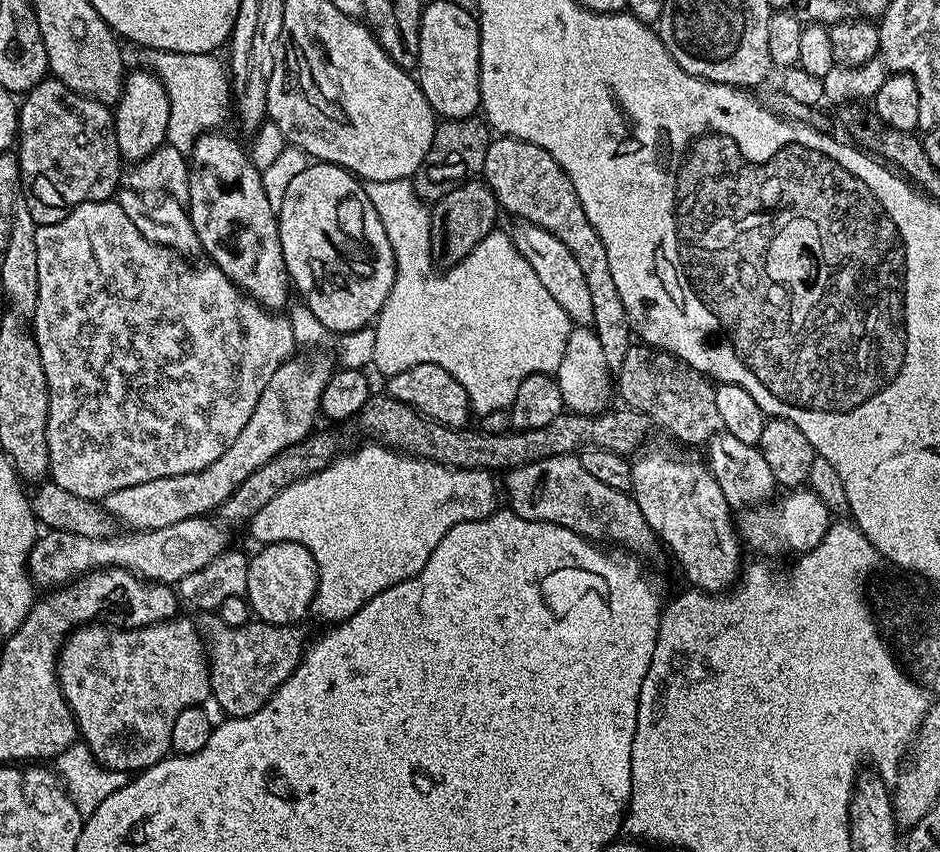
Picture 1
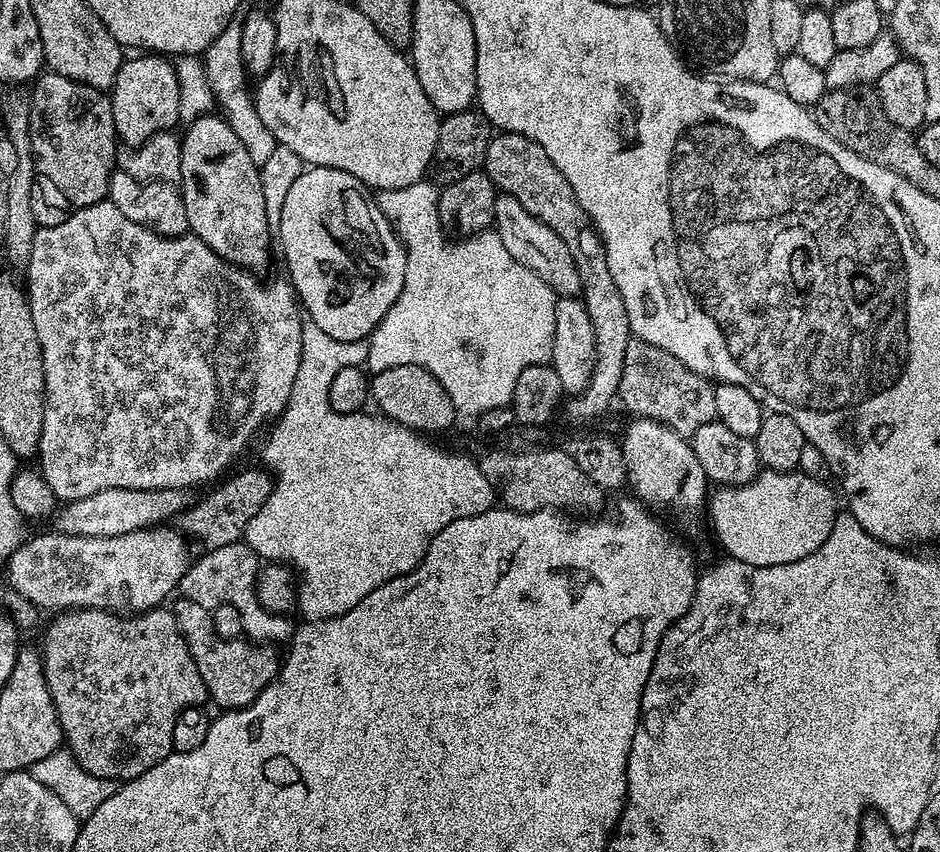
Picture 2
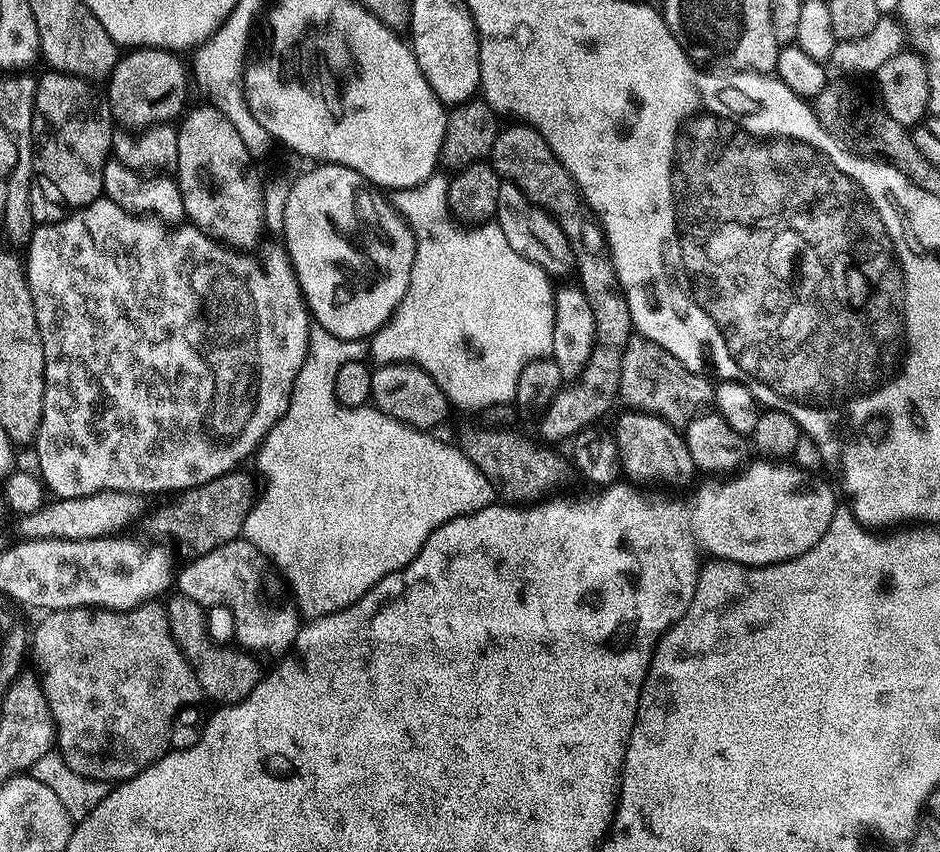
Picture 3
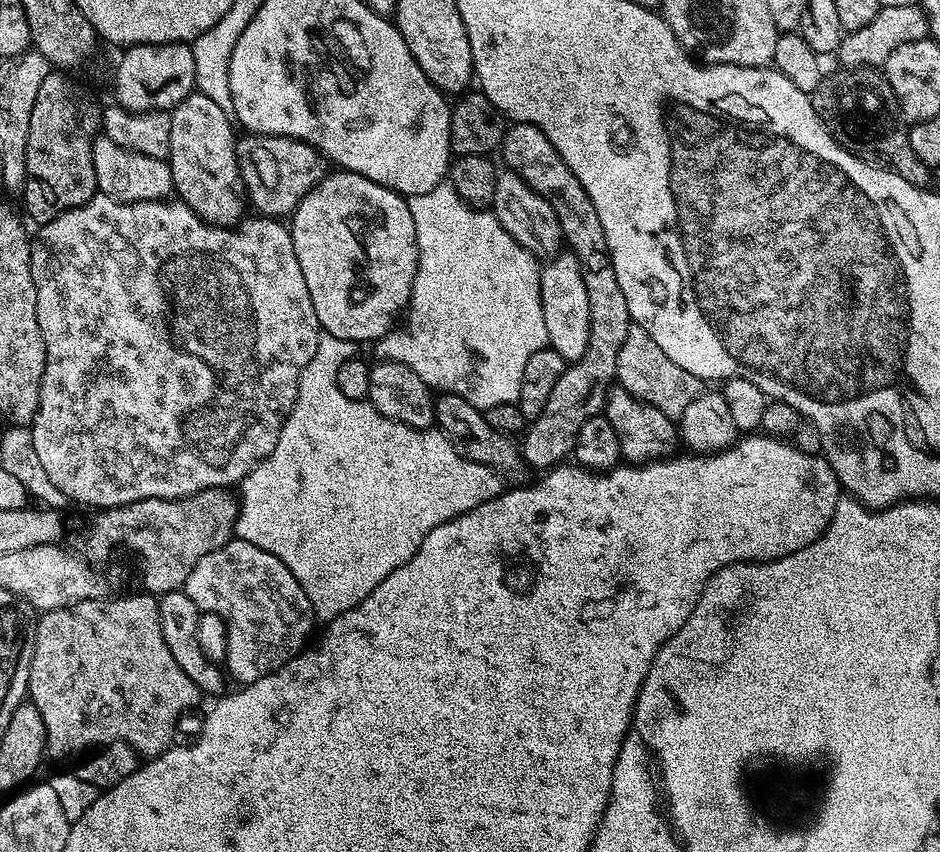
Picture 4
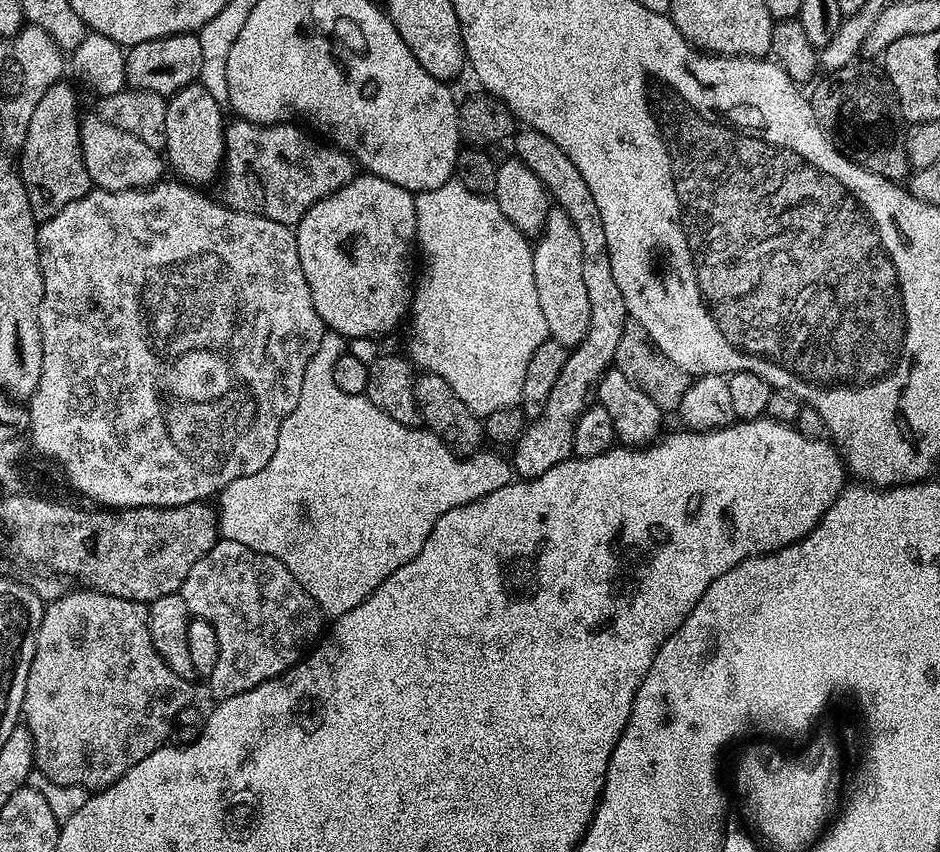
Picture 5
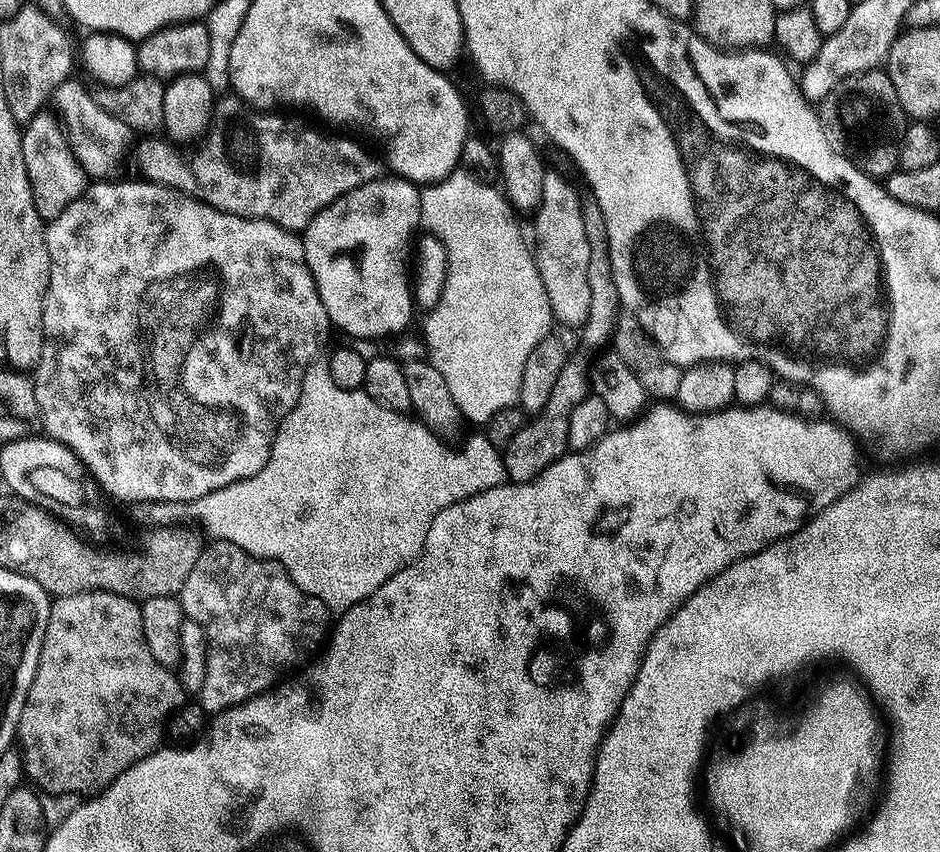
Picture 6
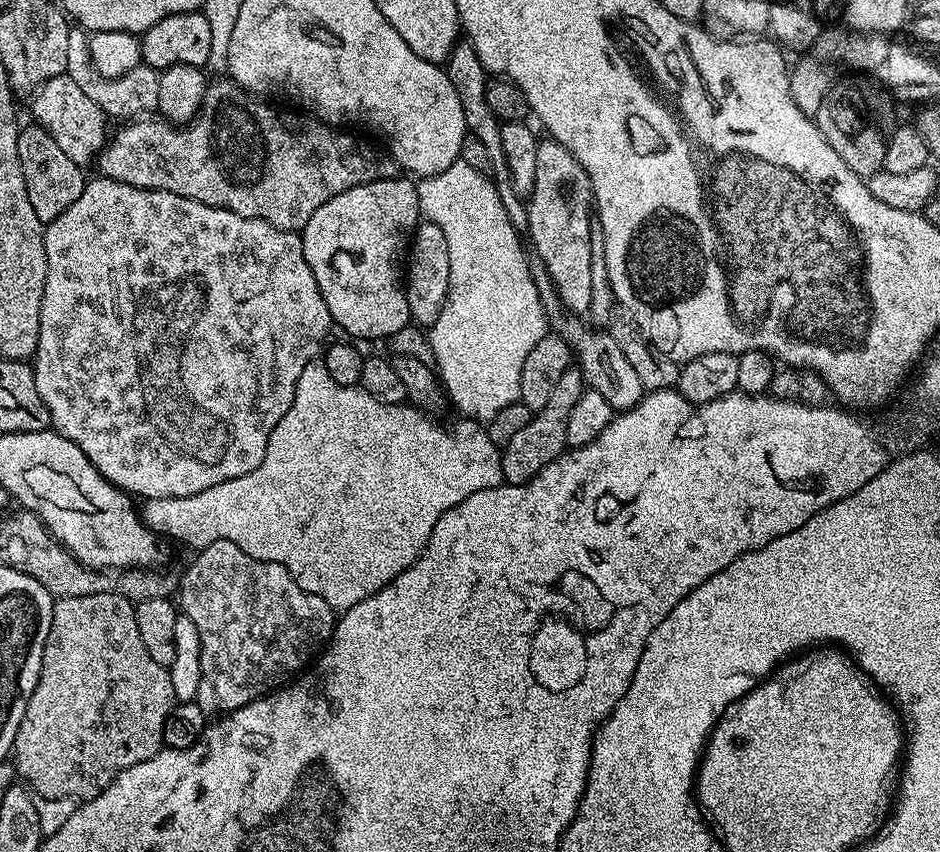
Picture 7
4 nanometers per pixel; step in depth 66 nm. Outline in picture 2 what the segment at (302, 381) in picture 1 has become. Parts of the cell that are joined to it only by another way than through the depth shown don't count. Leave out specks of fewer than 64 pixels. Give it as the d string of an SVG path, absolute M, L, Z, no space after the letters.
M178 488L166 490L98 490L98 494L90 494L90 498L67 501L55 513L55 531L67 535L114 536L129 534L130 531L142 531L155 528L168 522L172 516L179 517L188 507L190 497L187 491Z

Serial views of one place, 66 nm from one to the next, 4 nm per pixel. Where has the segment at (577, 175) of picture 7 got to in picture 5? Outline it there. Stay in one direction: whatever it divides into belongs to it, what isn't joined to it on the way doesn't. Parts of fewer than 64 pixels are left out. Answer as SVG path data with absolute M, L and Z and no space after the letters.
M549 207L548 220L532 250L532 261L538 306L542 306L542 314L546 314L549 337L571 350L586 338L590 326L590 297L586 295L582 279L582 238L578 238L574 222L570 222L562 208Z

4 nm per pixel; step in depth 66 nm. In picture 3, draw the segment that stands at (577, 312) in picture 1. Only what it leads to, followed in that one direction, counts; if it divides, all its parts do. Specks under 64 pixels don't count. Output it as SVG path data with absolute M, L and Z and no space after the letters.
M511 182L501 183L498 190L498 206L494 222L506 234L506 242L518 250L518 254L528 261L534 262L549 276L557 278L575 267L573 251L570 250L570 242L562 230L559 220L547 212L545 208L539 208L518 186Z

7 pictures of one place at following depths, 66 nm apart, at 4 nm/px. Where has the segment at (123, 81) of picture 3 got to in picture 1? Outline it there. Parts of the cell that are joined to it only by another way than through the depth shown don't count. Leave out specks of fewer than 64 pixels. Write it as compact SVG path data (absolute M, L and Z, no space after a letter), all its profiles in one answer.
M147 70L129 71L124 78L124 89L120 101L114 106L116 118L116 141L121 161L135 162L150 158L168 138L170 126L170 98L156 77L156 73Z

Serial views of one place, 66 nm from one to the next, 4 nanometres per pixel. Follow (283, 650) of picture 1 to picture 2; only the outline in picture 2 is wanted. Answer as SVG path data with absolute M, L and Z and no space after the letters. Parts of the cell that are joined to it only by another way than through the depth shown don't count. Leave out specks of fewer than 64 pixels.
M183 598L177 599L177 601L177 604L171 605L172 613L178 624L178 630L186 642L190 658L194 658L194 666L198 666L198 674L202 674L202 682L208 691L208 699L216 702L221 710L250 706L254 702L254 698L258 698L258 694L262 694L265 686L275 680L276 673L280 671L282 660L279 655L276 657L277 649L263 642L249 642L244 638L223 640L214 630L214 622L209 609L198 606L198 602L190 602Z

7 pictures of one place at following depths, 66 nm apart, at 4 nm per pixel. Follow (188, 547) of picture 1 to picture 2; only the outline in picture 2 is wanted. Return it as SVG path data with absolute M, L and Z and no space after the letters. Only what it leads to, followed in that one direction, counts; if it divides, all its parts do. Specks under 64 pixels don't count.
M157 526L114 536L67 535L65 532L49 530L32 539L29 537L7 562L10 588L38 609L46 608L53 612L89 607L139 614L159 607L165 601L163 599L179 587L190 563L189 541L182 532L168 527Z

